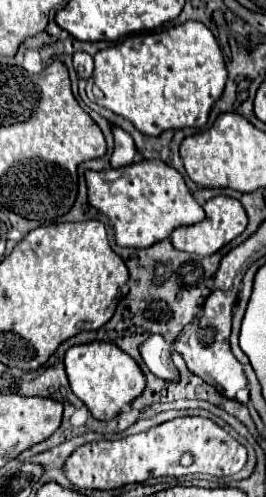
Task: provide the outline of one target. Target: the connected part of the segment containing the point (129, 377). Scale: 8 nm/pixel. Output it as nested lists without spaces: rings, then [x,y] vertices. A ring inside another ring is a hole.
[[[92,342],[92,344],[72,346],[66,352],[64,364],[72,392],[86,404],[86,408],[92,412],[96,420],[116,418],[146,388],[146,376],[142,374],[140,366],[122,350],[118,350],[118,346],[114,344]]]

